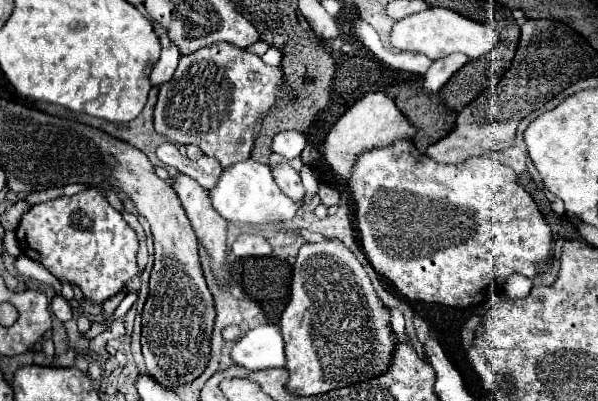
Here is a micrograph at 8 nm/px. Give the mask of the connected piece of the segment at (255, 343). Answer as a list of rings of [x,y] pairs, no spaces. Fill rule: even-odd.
[[[261,325],[247,331],[231,349],[231,359],[235,365],[261,371],[271,367],[285,367],[283,335],[277,325]]]

